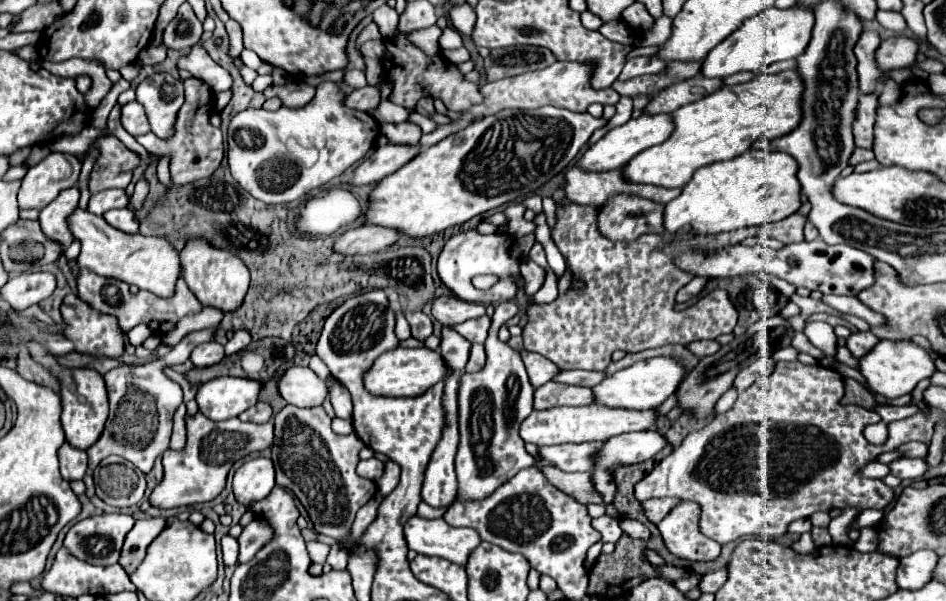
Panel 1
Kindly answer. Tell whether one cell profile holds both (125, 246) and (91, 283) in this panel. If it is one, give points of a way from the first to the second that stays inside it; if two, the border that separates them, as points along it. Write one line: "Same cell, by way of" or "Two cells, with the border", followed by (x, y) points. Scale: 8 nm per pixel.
Two cells, with the border (81, 270), (90, 270), (96, 273), (96, 275), (101, 275), (102, 277), (119, 279), (124, 283), (128, 283), (128, 285), (130, 286)

